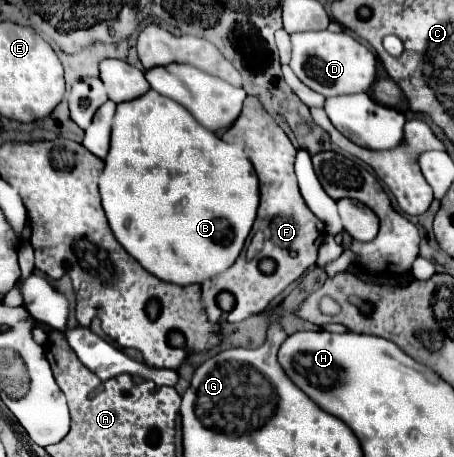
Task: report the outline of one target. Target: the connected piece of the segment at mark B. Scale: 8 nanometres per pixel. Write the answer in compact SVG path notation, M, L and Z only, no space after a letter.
M149 89L145 95L131 99L131 101L123 101L117 105L115 117L113 117L113 129L111 129L111 149L109 155L105 157L105 169L99 177L99 193L101 193L101 201L103 201L103 209L105 215L109 219L109 227L113 229L115 239L155 277L159 277L161 281L167 283L175 283L175 285L191 285L191 283L203 283L205 279L211 279L219 273L223 273L227 267L231 267L237 259L237 255L243 249L243 243L251 231L251 225L255 221L255 213L257 213L257 205L259 205L259 185L257 185L257 175L255 169L251 167L251 161L243 155L243 151L235 145L229 145L225 141L221 141L219 137L215 137L209 129L201 127L195 117L191 113L185 111L183 105L175 103L173 99L167 99L163 95L159 95L157 91Z

